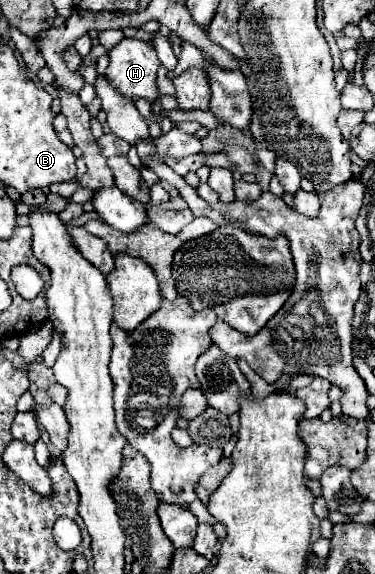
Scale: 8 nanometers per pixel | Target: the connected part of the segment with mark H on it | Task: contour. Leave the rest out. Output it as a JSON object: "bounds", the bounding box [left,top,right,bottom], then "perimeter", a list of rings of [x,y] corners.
{"bounds":[107,38,161,104],"perimeter":[[[125,38],[121,40],[111,52],[109,52],[111,64],[107,68],[107,78],[111,82],[111,86],[125,98],[129,98],[129,102],[135,102],[137,98],[147,100],[149,104],[153,104],[159,98],[159,90],[157,90],[157,70],[161,66],[153,46],[149,42],[143,40],[135,40],[135,38]]]}

